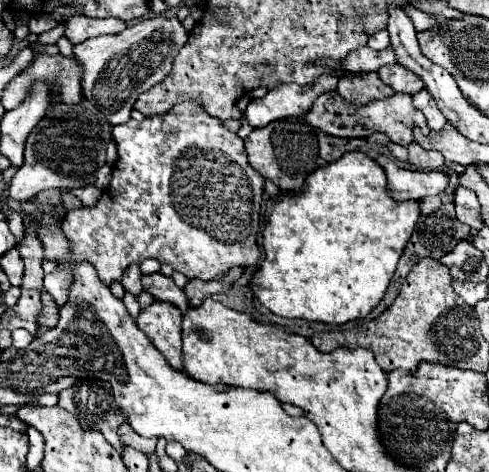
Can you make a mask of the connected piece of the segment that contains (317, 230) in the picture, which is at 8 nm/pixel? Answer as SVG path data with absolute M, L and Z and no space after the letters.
M348 151L338 161L310 173L302 191L284 193L278 201L268 201L262 247L264 261L270 265L278 265L278 275L272 277L270 283L264 287L250 285L252 293L266 309L280 317L300 317L306 321L322 323L346 323L366 317L384 297L386 287L396 271L396 263L420 217L420 207L416 201L428 195L442 193L448 187L448 175L444 171L402 169L386 155L378 155L376 161L366 153Z

